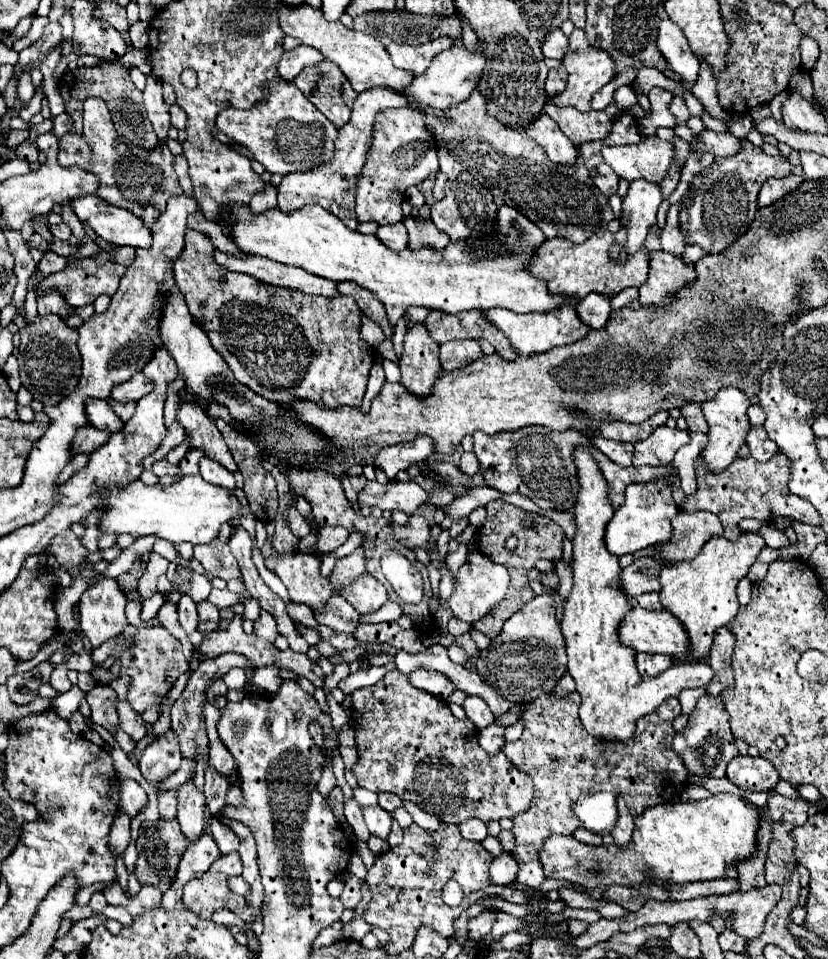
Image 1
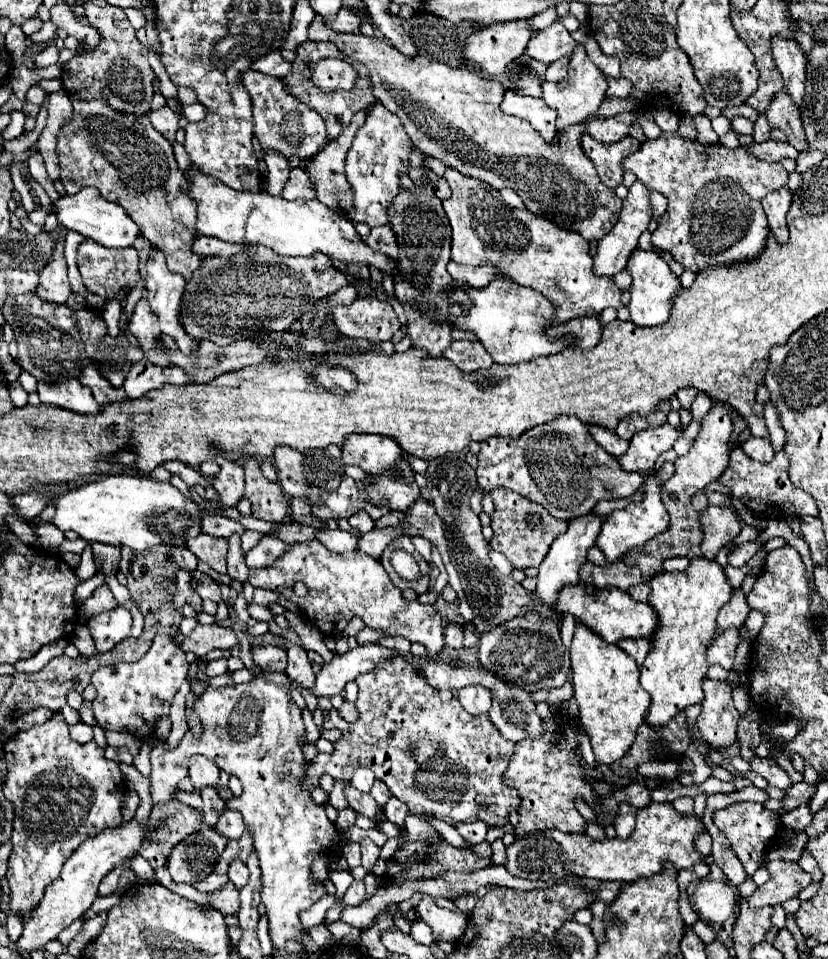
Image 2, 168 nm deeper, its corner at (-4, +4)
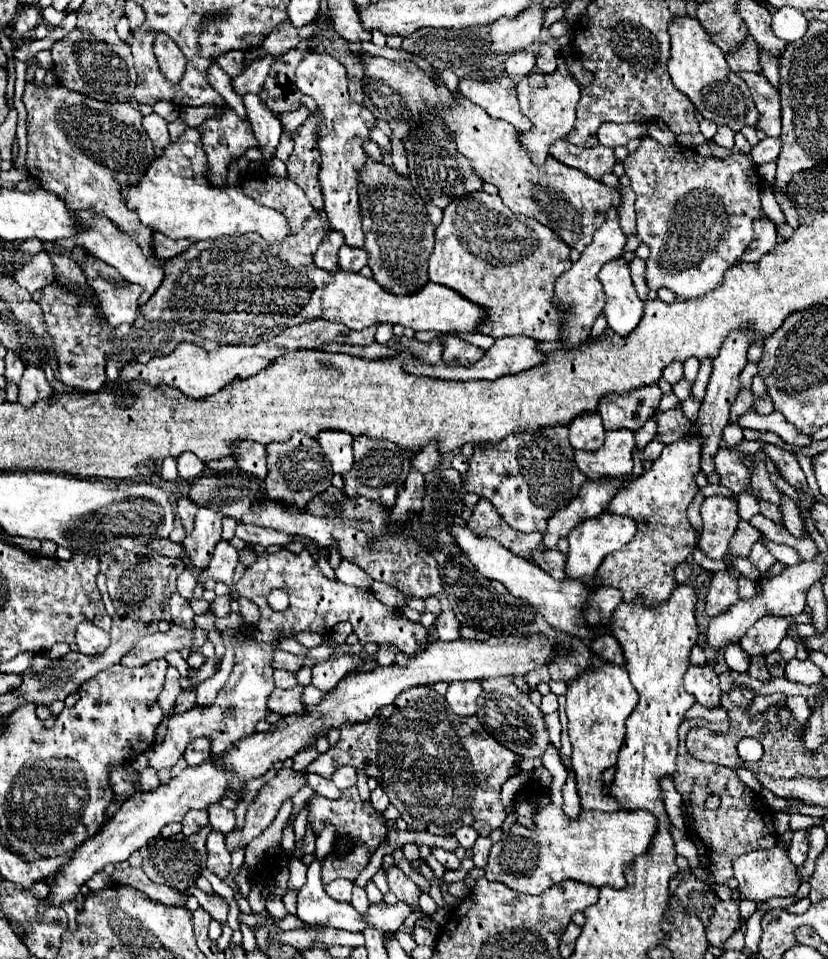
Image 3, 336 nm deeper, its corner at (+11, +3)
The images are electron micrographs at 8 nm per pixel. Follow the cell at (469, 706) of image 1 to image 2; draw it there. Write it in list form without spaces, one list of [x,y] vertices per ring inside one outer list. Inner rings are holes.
[[[467,686],[459,690],[459,702],[473,716],[487,714],[491,710],[491,692],[483,686]]]

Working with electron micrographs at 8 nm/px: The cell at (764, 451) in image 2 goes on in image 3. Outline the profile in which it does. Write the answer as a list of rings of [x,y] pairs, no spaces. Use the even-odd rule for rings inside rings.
[[[720,449],[716,453],[716,473],[720,475],[720,485],[728,487],[736,495],[748,491],[750,487],[750,471],[742,463],[744,457],[746,455],[736,449]]]

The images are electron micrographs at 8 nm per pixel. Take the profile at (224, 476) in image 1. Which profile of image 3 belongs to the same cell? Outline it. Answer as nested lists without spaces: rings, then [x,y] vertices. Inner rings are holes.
[[[190,451],[182,453],[176,461],[178,461],[178,473],[180,473],[180,477],[186,479],[186,481],[196,479],[196,477],[204,471],[204,463],[202,463],[196,455],[192,455]]]

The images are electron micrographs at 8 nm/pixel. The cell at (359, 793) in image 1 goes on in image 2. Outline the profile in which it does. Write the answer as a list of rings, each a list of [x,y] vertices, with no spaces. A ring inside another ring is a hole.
[[[359,768],[359,770],[353,774],[353,778],[351,778],[349,784],[351,784],[353,788],[357,788],[359,792],[371,792],[373,782],[375,782],[373,772],[367,770],[367,768]]]

